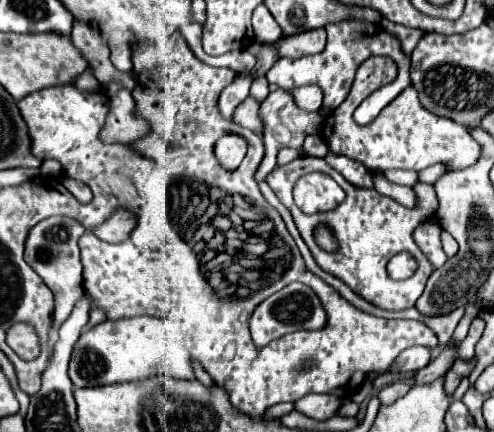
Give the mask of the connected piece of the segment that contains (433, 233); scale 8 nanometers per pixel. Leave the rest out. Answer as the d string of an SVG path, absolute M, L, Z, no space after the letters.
M439 222L437 224L421 224L413 236L417 246L427 254L427 258L431 260L431 264L435 268L443 266L443 262L447 260L443 248L441 248L441 230L443 230L443 226Z

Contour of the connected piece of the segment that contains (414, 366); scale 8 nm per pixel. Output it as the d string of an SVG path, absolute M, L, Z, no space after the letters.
M413 346L409 350L405 350L395 364L391 364L388 370L401 372L416 372L427 366L427 362L431 360L431 350L425 346Z

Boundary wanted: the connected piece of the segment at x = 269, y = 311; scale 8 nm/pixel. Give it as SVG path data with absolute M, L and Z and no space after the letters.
M299 282L285 286L283 290L269 296L263 304L259 304L251 316L251 336L255 346L265 346L271 340L277 340L289 332L297 330L319 330L325 326L325 310L317 298L317 294Z

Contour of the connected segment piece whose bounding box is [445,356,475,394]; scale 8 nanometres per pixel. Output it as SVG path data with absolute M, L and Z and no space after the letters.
M475 356L471 360L463 360L463 358L455 358L451 370L445 374L445 390L447 394L453 394L455 388L459 386L459 382L471 374L471 370L475 368Z

